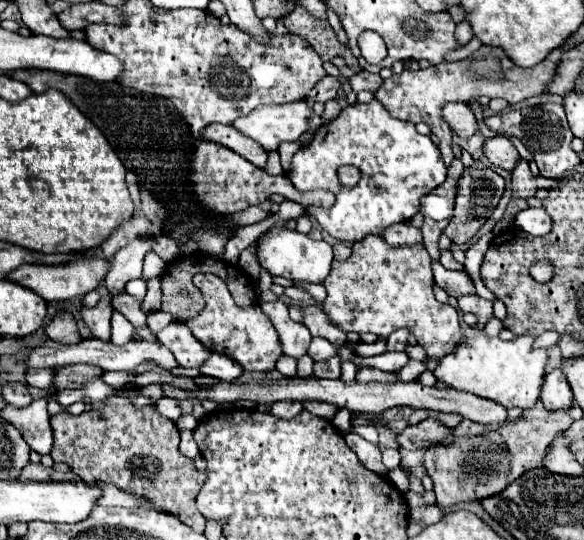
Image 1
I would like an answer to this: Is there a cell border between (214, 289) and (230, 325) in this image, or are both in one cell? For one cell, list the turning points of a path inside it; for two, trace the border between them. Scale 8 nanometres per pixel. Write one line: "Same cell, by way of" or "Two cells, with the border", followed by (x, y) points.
Same cell, by way of (220, 319)

